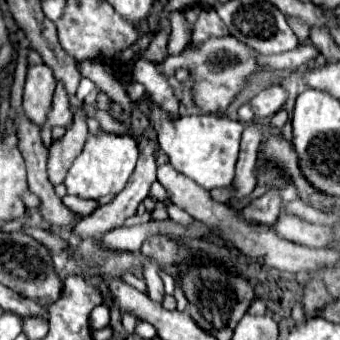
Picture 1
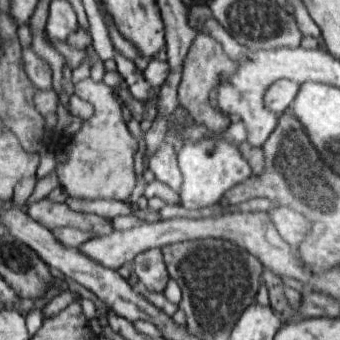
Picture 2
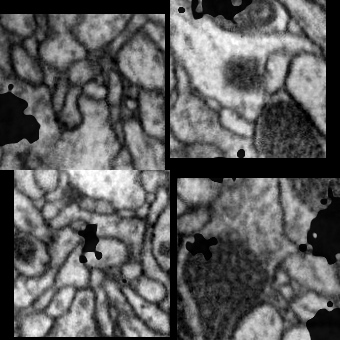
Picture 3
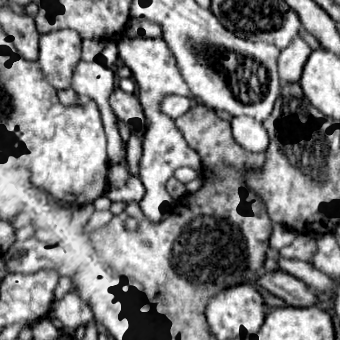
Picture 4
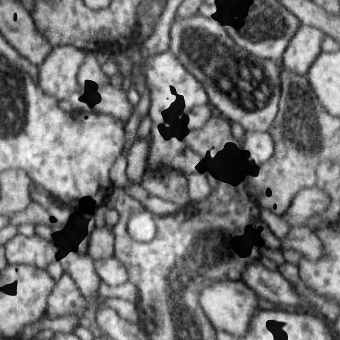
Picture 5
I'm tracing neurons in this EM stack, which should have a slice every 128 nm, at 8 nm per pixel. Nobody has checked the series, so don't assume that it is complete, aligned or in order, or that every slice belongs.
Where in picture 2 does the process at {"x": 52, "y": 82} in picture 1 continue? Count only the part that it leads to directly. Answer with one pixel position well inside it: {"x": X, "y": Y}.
{"x": 40, "y": 74}

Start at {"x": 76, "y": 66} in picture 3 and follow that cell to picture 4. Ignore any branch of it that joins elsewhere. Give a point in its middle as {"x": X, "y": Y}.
{"x": 91, "y": 49}

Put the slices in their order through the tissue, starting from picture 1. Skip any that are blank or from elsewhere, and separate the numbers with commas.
1, 2, 3, 4, 5

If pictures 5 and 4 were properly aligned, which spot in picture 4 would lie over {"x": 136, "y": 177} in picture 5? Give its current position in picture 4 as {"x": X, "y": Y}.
{"x": 130, "y": 171}

